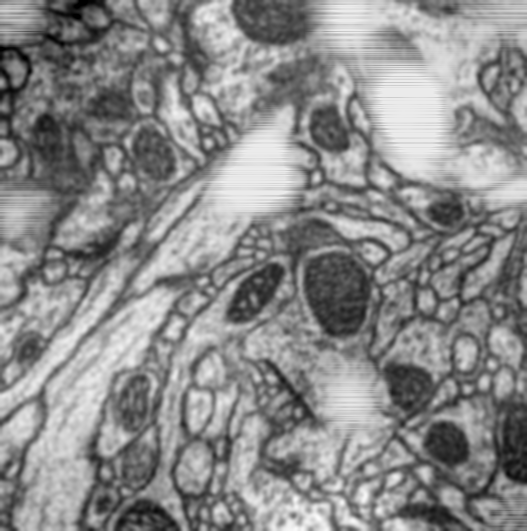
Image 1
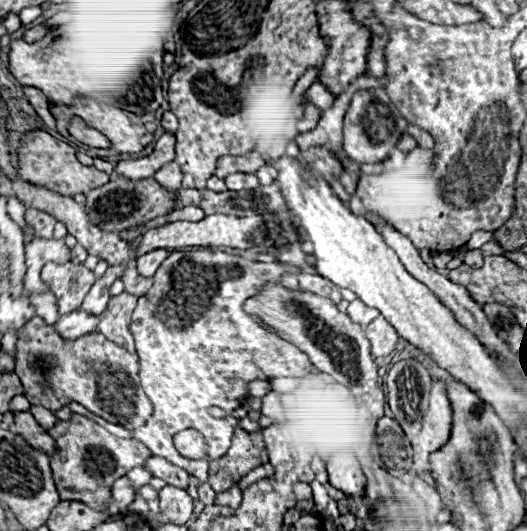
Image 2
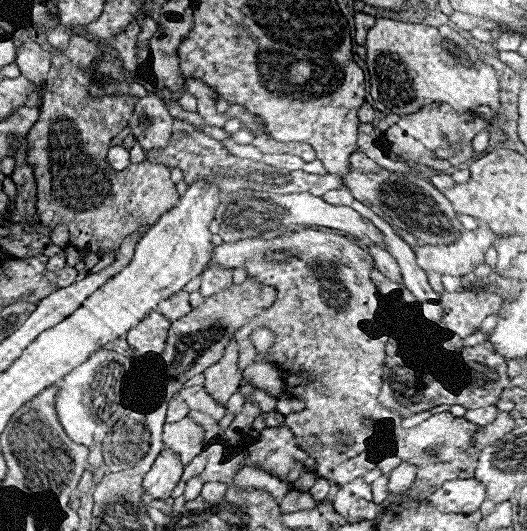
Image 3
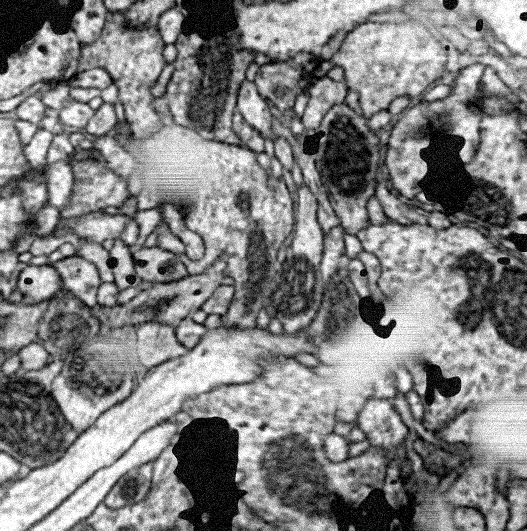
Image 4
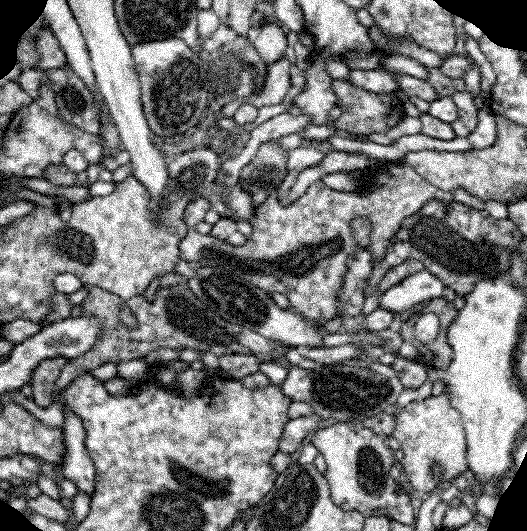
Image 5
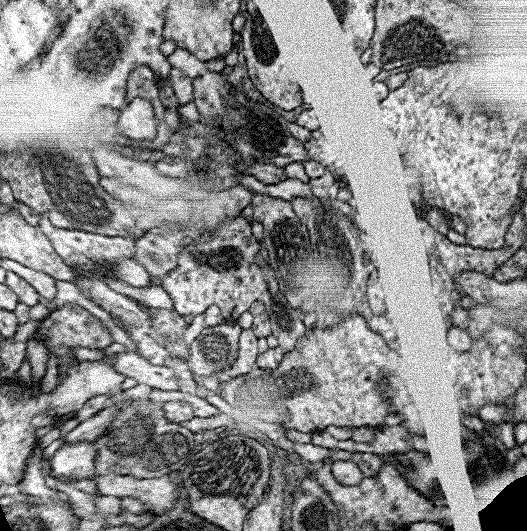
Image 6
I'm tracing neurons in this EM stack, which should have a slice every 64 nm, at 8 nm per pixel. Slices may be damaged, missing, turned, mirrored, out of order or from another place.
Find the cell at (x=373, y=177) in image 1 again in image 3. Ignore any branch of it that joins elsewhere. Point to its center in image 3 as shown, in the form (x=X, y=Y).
(x=358, y=160)

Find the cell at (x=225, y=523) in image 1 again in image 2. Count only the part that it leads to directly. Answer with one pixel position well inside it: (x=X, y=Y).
(x=321, y=498)

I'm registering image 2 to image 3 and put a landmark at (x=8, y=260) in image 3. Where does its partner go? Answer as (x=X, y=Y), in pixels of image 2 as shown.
(x=524, y=259)

